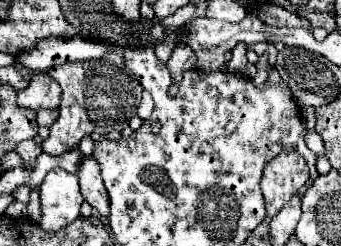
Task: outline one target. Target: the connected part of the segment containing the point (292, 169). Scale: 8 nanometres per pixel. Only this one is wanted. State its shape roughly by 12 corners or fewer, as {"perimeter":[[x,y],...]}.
{"perimeter":[[296,152],[264,168],[262,192],[270,222],[308,182]]}

